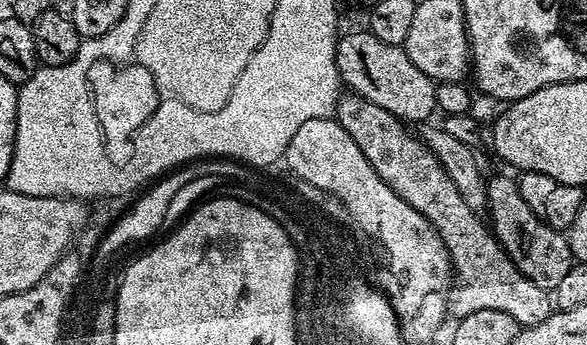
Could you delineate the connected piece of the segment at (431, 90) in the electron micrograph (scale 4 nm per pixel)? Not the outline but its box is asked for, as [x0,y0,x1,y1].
[337,28,437,124]

